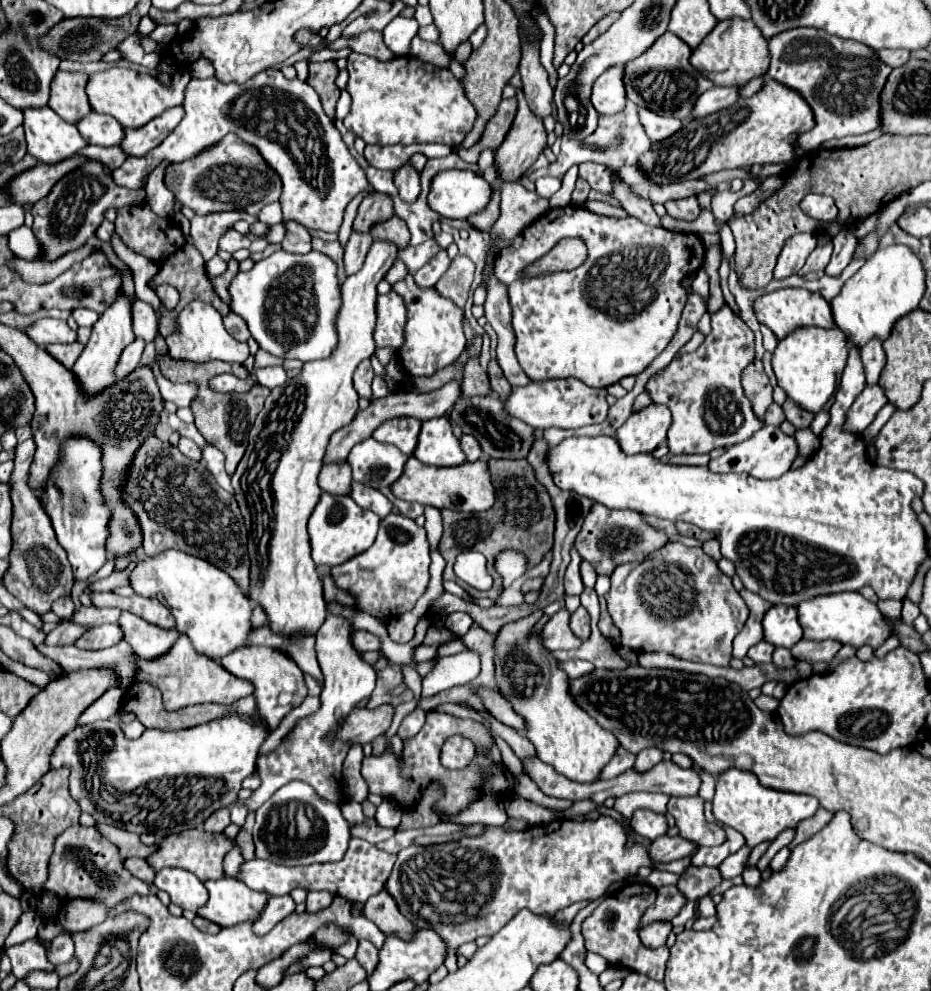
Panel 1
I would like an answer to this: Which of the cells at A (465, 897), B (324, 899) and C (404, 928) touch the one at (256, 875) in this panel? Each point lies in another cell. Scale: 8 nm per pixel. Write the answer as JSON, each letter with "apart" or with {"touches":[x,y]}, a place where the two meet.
{"A":{"touches":[391,871]},"B":{"touches":[321,890]},"C":{"touches":[374,895]}}

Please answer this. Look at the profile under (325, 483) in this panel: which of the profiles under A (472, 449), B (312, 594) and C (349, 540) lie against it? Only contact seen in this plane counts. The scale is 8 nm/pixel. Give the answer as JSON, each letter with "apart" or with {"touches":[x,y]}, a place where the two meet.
{"A":"apart","B":{"touches":[317,480]},"C":{"touches":[335,495]}}

